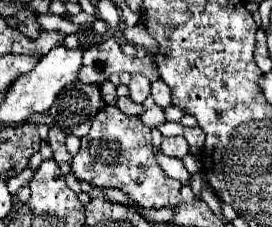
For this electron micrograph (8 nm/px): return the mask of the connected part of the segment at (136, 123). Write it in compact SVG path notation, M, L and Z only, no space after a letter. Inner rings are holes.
M106 105L92 121L92 129L82 137L80 151L74 155L72 171L78 179L88 181L96 187L116 187L132 197L142 207L172 207L182 201L182 183L168 177L156 163L152 151L150 127L146 127L140 117L122 113L116 105Z

